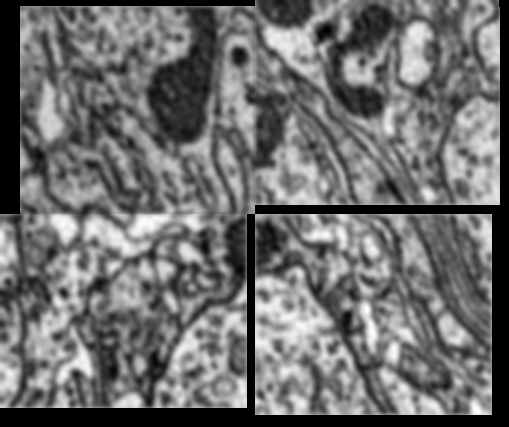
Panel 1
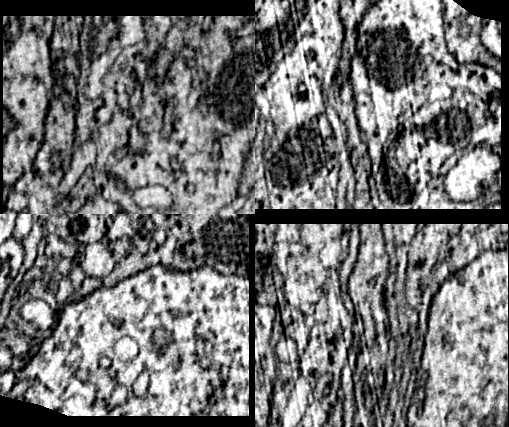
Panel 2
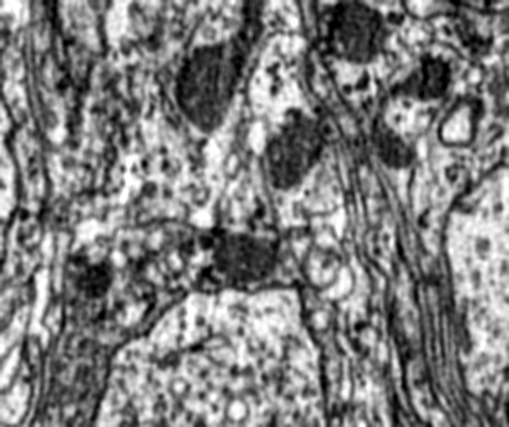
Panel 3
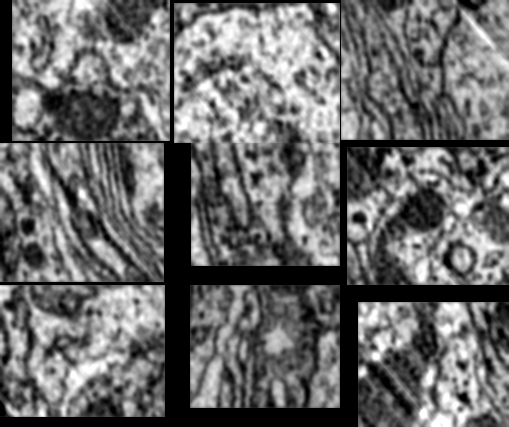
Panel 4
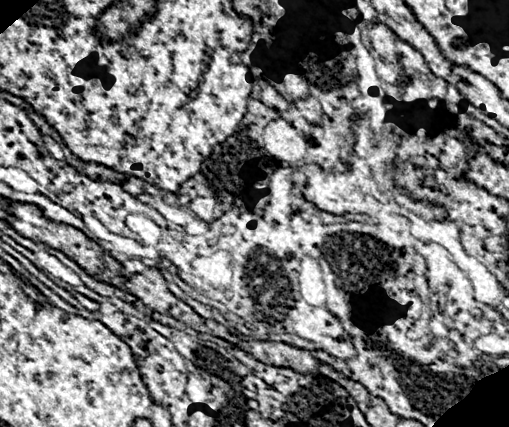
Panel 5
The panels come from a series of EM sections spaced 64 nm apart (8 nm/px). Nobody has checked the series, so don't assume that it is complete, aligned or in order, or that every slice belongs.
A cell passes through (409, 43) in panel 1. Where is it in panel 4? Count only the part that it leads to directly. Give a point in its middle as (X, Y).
(462, 259)

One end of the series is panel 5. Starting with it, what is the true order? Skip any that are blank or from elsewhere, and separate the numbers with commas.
5, 4, 3, 2, 1

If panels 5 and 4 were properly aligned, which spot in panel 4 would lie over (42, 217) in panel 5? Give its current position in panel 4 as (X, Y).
(71, 204)

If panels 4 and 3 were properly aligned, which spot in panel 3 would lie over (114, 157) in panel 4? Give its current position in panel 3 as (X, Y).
(451, 322)

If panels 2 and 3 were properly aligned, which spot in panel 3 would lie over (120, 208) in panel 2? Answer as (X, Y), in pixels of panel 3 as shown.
(117, 230)

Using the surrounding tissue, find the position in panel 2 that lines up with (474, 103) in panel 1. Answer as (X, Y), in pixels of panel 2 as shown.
(500, 264)

